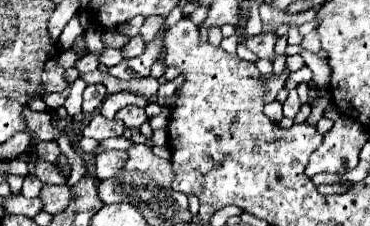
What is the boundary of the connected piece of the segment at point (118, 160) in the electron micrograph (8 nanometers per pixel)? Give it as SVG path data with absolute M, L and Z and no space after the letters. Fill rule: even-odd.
M126 150L102 152L96 158L96 178L106 180L106 178L116 176L120 172L120 168L124 168L126 162L128 162L128 152Z

